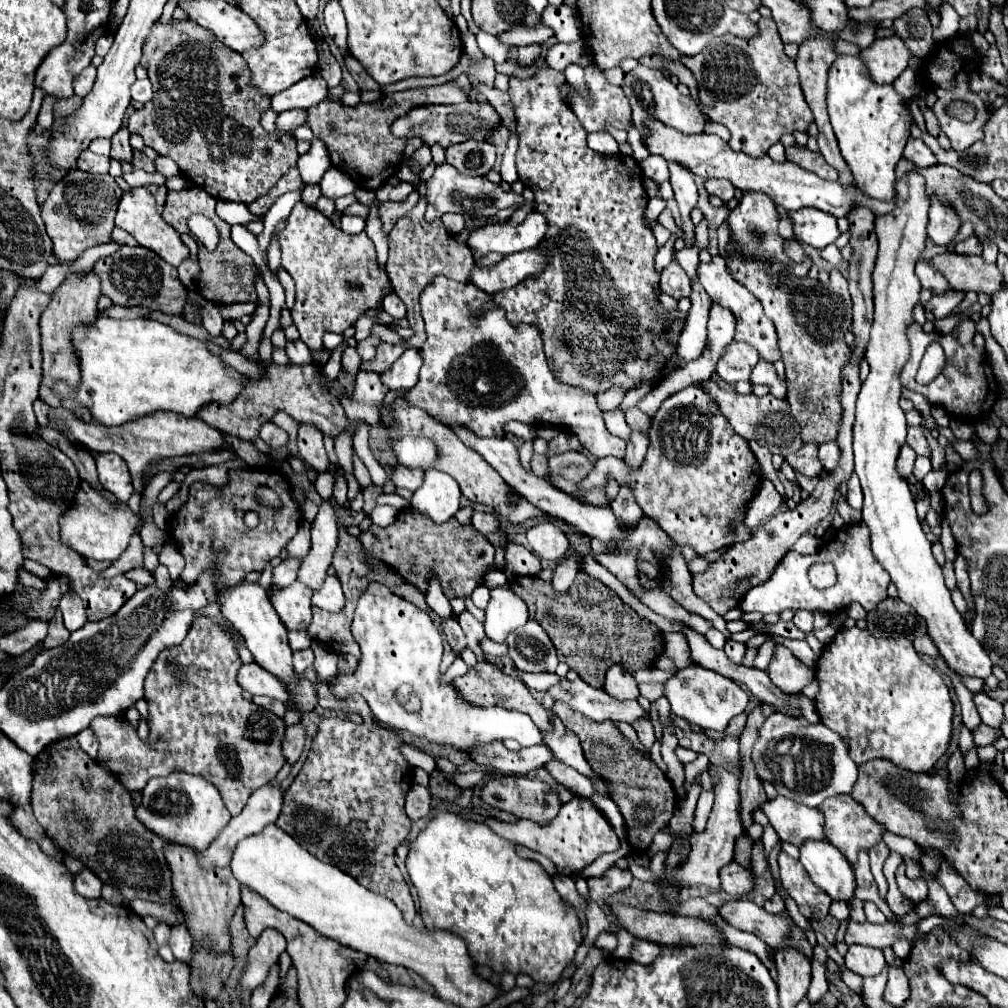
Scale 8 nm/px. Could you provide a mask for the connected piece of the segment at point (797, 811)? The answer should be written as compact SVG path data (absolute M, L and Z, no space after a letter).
M777 796L775 800L767 800L761 810L767 814L769 824L773 826L773 830L779 836L779 842L773 846L773 850L769 852L769 868L771 874L775 878L775 888L777 894L783 896L783 892L779 890L779 866L777 866L777 856L781 852L781 846L785 842L801 848L803 842L809 840L817 840L817 842L827 842L825 830L823 830L823 814L817 808L809 808L803 804L797 804L791 798L783 798Z

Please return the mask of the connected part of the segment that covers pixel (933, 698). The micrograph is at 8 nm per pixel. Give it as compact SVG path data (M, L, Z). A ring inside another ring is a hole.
M839 628L829 644L825 644L817 664L815 678L819 680L819 692L815 696L815 708L821 722L839 732L849 744L849 754L855 764L883 758L895 766L911 772L929 772L935 762L945 754L951 738L953 702L949 688L941 674L925 664L907 638L873 638L869 630Z

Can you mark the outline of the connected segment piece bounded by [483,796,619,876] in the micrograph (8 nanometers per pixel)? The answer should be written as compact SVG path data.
M575 796L571 798L567 804L561 806L559 816L547 824L547 826L537 826L531 820L517 820L515 824L505 824L499 820L485 820L483 824L487 824L495 834L515 842L515 844L523 844L531 850L537 850L541 854L545 854L559 870L559 874L575 874L581 872L585 866L589 866L595 858L599 858L601 854L607 852L615 852L619 848L619 838L613 832L609 820L601 814L601 810L587 798Z

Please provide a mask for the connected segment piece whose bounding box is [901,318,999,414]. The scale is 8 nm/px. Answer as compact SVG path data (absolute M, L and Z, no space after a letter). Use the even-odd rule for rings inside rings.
M961 318L961 322L955 326L953 332L949 334L923 334L921 326L915 322L909 326L907 330L909 342L911 342L911 358L905 364L903 372L901 372L901 384L913 392L923 394L931 404L939 404L943 406L949 414L959 414L959 412L987 412L991 410L993 402L993 394L995 398L999 396L999 388L993 376L993 368L987 362L987 356L983 350L979 350L973 344L973 336L975 336L975 322L971 318ZM931 342L939 342L945 350L945 360L947 364L943 366L941 374L927 386L921 386L915 382L915 374L919 368L919 362L923 358L925 348Z

